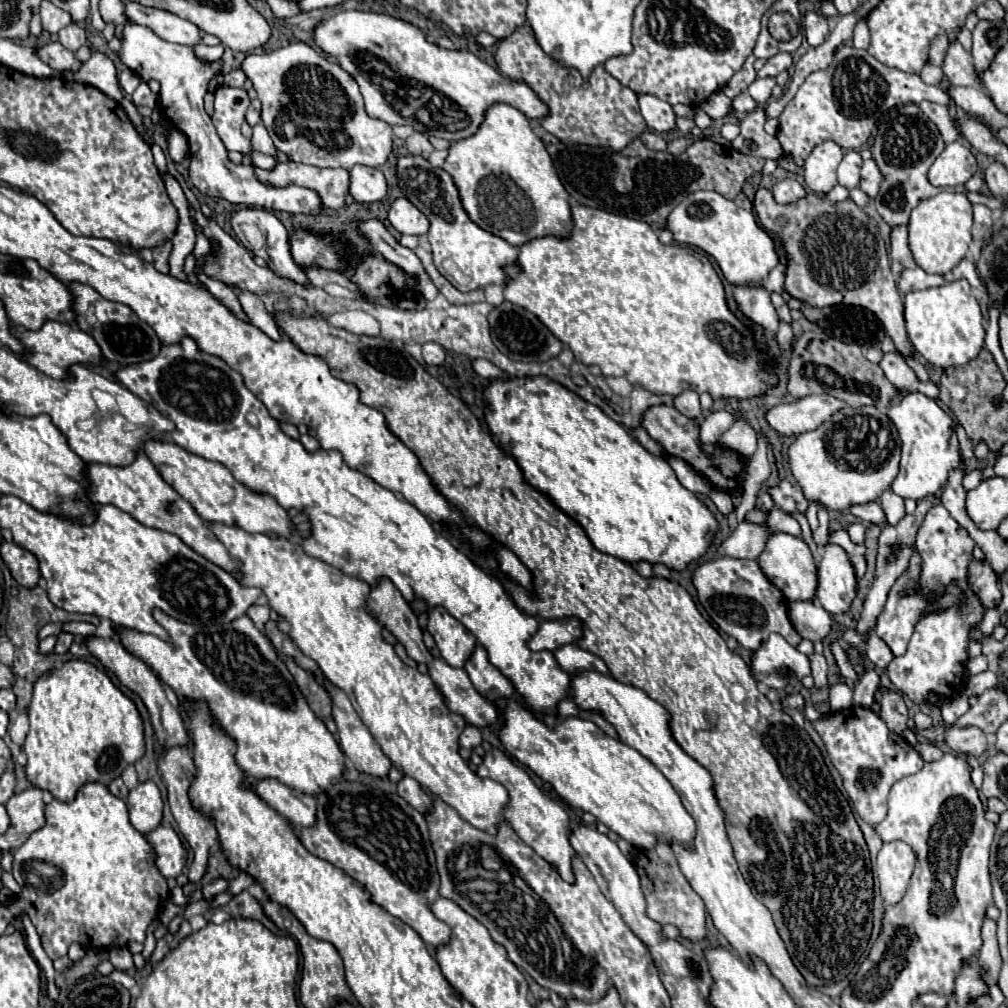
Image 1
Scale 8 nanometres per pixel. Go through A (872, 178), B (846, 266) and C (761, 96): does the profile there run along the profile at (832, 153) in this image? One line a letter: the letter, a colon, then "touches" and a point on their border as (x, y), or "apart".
A: apart
B: touches (816, 193)
C: apart

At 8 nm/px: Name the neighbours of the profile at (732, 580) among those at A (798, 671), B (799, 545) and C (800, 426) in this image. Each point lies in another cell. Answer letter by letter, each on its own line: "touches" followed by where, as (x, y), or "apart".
A: touches (779, 635)
B: touches (772, 581)
C: apart

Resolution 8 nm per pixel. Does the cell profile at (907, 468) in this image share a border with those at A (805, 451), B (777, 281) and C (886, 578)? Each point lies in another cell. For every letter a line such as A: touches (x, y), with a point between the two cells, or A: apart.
A: touches (900, 445)
B: apart
C: touches (926, 497)

